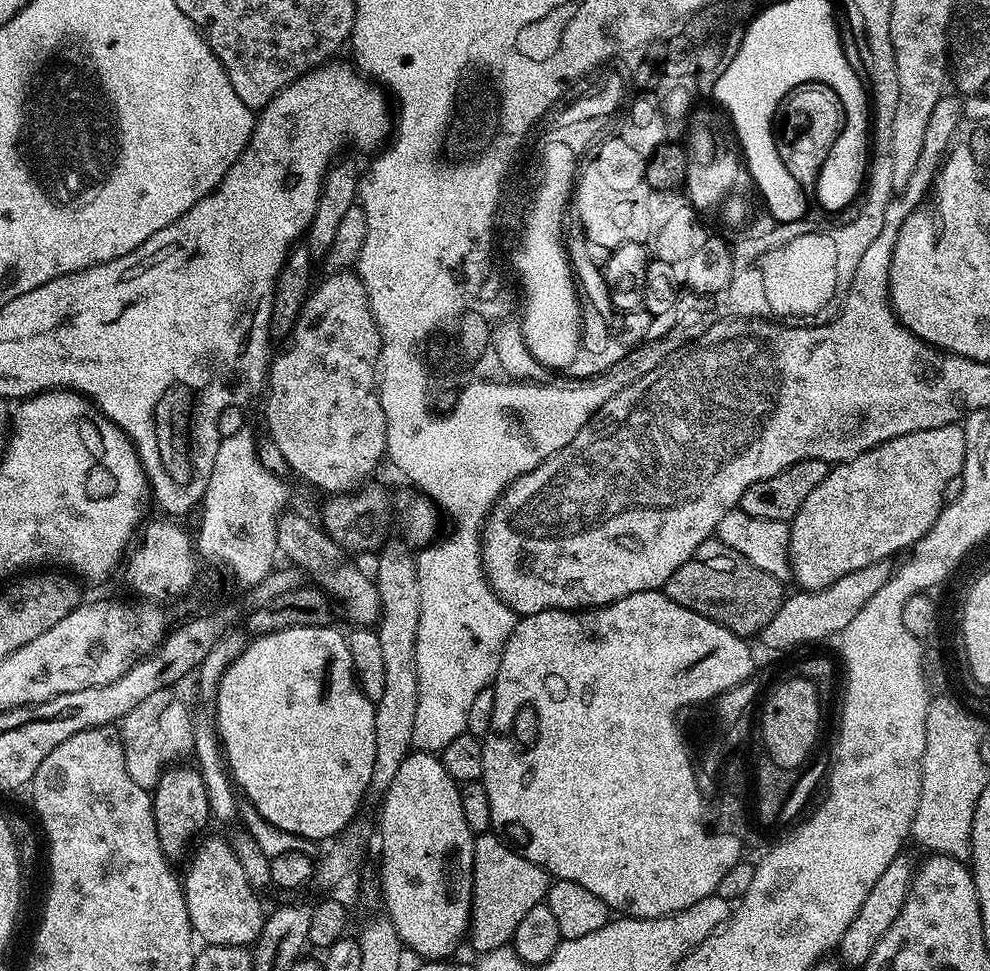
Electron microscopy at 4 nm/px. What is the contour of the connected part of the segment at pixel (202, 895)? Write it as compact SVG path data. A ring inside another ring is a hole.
M220 836L203 840L195 845L196 853L187 857L188 869L182 872L184 901L193 933L199 939L201 936L205 945L255 945L266 919L266 908L256 897L259 896L257 889L252 887L250 878L246 878L246 870L231 843L227 844Z

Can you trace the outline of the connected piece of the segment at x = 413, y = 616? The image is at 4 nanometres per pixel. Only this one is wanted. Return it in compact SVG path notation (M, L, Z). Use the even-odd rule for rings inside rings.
M403 541L390 542L385 546L374 571L374 579L380 600L376 631L383 651L385 689L382 698L375 703L375 760L369 791L382 796L411 751L414 718L417 717L416 640L418 618L421 616L421 590L418 589L415 555Z

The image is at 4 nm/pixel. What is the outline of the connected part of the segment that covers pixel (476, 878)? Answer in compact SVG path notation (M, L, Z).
M495 831L479 833L475 842L470 941L476 954L483 954L505 947L513 939L518 922L534 906L545 903L550 877L542 866L530 862Z

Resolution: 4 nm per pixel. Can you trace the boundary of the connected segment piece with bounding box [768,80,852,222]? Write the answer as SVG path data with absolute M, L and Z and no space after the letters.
M820 80L800 81L788 88L783 96L777 97L769 113L769 140L772 141L773 152L781 168L796 184L798 221L828 222L837 215L836 211L822 204L822 198L818 198L816 192L825 188L828 160L848 124L852 124L852 120L848 120L848 104L840 100L840 92L836 92L836 88L828 88L828 83Z

